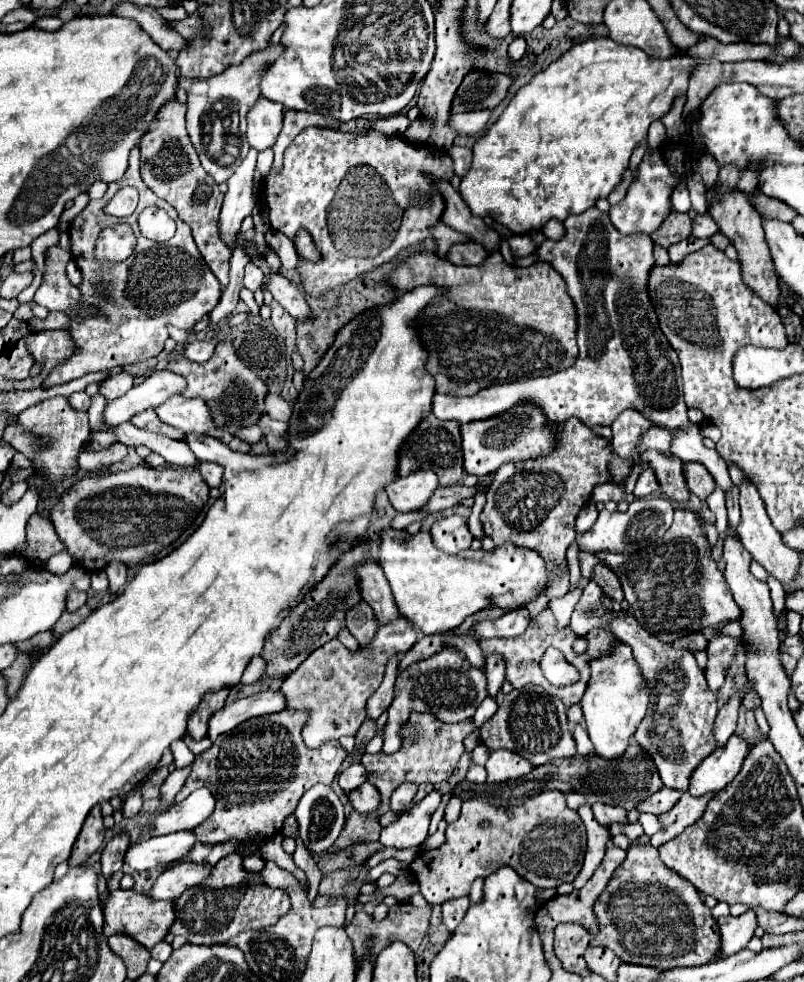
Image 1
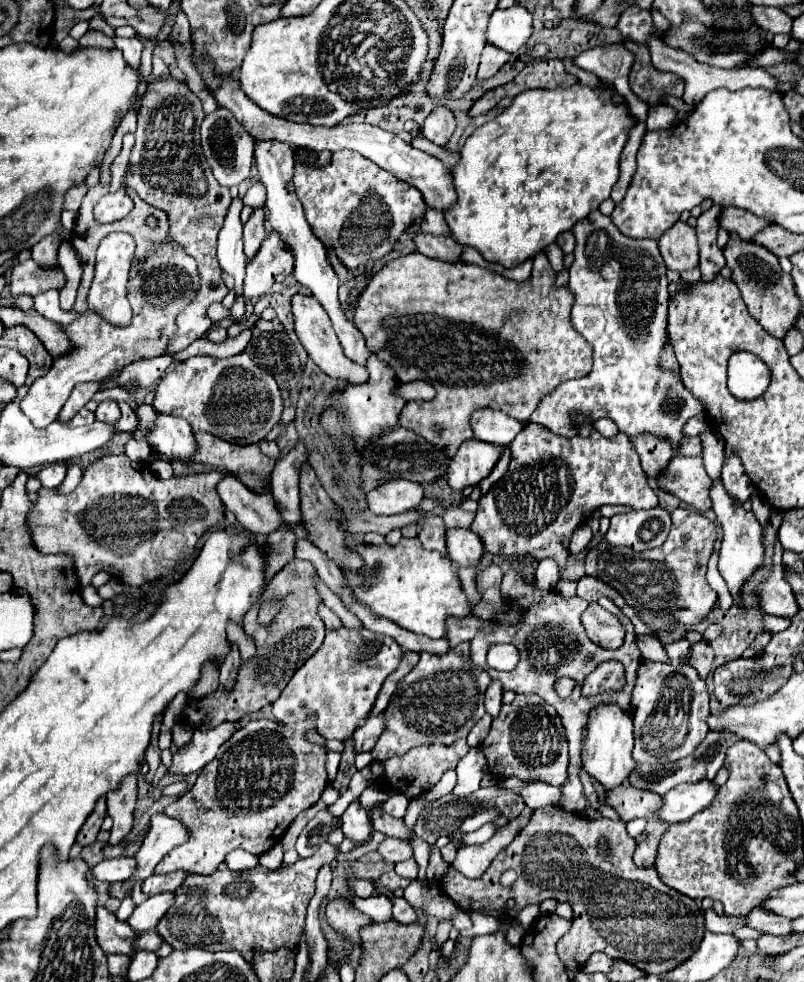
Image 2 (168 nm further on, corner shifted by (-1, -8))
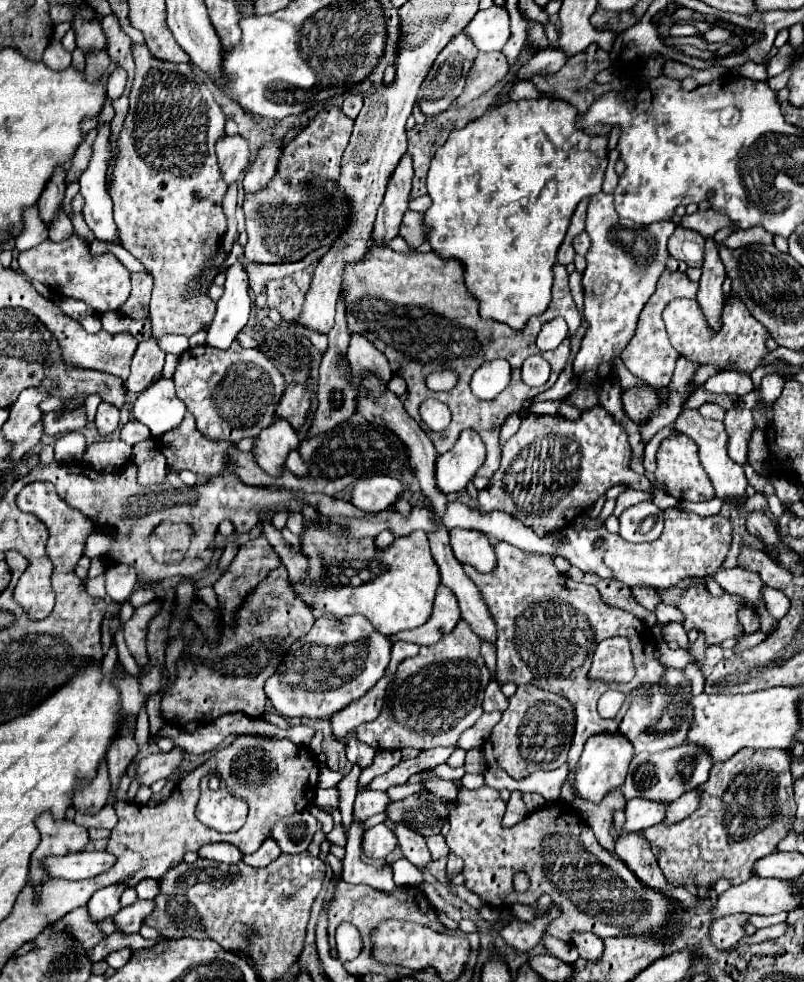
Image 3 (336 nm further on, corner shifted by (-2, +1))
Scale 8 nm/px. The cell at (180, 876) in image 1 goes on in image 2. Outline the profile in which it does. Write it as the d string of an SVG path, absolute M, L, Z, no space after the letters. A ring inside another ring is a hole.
M160 892L144 900L140 906L134 908L134 912L128 918L128 924L136 928L138 932L154 930L160 922L160 918L168 912L168 908L174 904L174 892Z

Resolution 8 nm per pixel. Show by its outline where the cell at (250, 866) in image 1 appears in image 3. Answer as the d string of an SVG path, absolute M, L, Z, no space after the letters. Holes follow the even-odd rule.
M229 843L203 845L203 847L197 851L197 855L199 855L201 859L213 859L213 861L225 861L225 863L237 863L237 861L243 857L243 853L241 853L237 847L229 845Z

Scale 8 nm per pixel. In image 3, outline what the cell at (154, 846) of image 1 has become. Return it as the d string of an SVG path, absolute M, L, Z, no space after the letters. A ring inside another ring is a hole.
M79 851L61 857L45 857L41 867L49 877L57 879L89 879L107 871L113 865L113 855L107 851Z

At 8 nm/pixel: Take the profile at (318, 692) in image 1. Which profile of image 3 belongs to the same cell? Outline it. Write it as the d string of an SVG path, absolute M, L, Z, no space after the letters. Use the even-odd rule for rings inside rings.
M323 615L315 619L313 629L297 639L277 673L265 681L265 695L271 699L275 711L283 717L309 717L329 719L333 711L359 699L383 677L391 655L389 637L373 629L363 615L349 615L337 619L337 615Z

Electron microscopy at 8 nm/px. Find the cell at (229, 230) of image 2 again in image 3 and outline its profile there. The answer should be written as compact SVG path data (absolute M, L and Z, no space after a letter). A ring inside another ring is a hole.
M237 261L227 271L225 293L217 301L215 317L207 329L207 345L215 349L229 349L237 333L247 325L251 313L249 277L243 265Z

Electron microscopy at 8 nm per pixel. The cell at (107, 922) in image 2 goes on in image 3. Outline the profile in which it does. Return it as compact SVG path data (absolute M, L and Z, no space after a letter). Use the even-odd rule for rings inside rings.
M79 907L59 921L53 923L53 931L65 931L69 937L73 937L77 943L81 943L83 949L95 947L105 935L99 931L95 923L89 923L89 915L85 915L85 907Z

